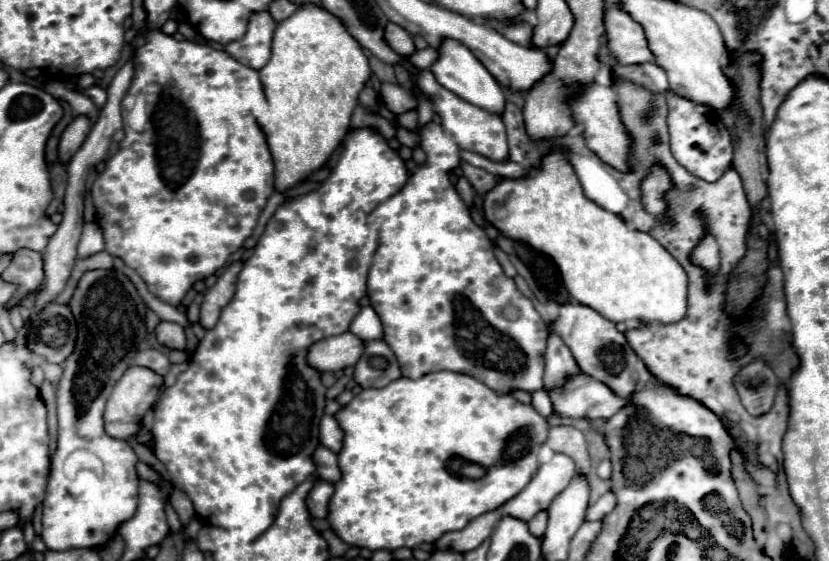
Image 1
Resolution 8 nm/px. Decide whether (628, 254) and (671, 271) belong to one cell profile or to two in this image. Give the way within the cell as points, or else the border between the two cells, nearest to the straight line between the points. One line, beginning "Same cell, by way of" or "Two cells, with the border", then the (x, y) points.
Same cell, by way of (662, 271)

